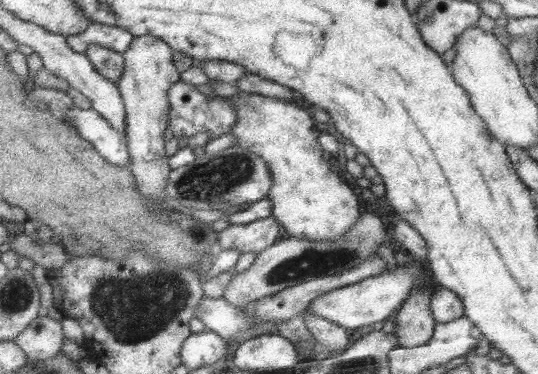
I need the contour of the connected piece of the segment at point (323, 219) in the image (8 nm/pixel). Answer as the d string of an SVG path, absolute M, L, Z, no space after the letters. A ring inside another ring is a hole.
M247 91L233 95L230 101L234 103L238 114L238 122L230 132L234 134L237 145L247 148L268 162L274 181L267 197L274 204L273 217L282 223L287 234L302 239L334 241L337 237L342 237L343 233L349 232L354 222L359 220L359 200L353 194L351 186L329 170L327 154L319 142L322 132L317 128L317 120L313 114L307 112L307 106L299 108L300 101L291 104L291 101Z

